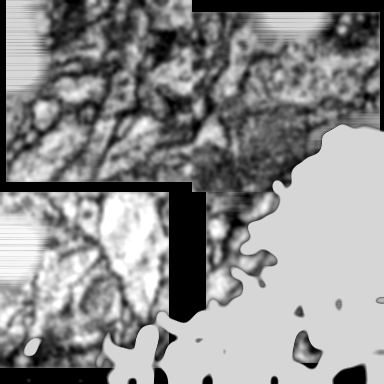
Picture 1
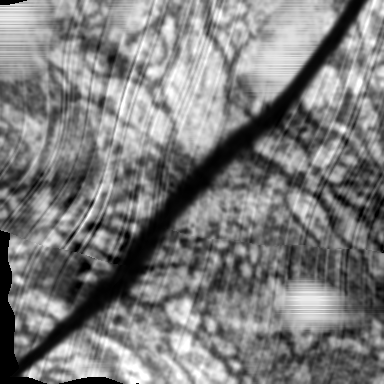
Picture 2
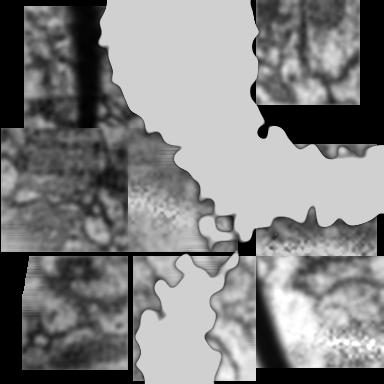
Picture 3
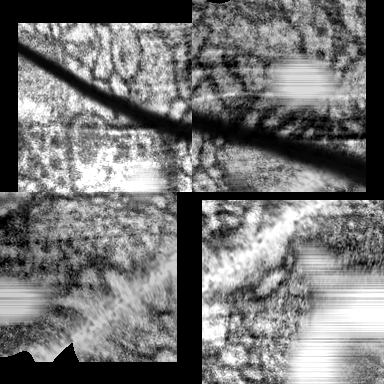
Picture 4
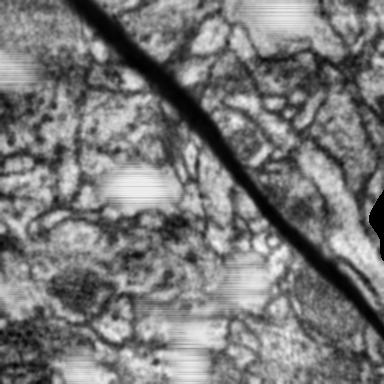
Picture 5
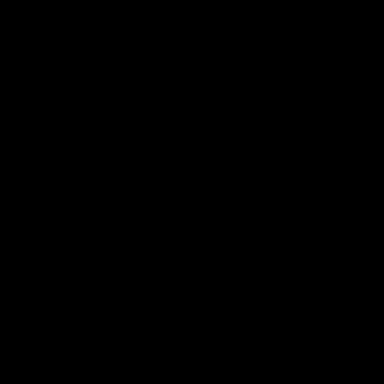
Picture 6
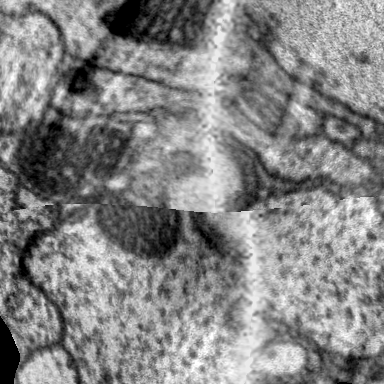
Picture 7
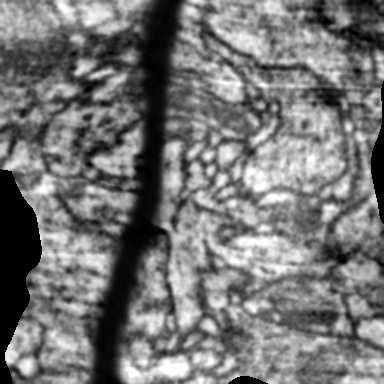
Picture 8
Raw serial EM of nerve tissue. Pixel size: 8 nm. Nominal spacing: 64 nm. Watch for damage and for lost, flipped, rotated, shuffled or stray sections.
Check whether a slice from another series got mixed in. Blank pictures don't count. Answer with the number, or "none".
7

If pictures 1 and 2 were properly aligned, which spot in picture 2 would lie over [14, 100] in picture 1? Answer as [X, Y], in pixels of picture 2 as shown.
[211, 286]

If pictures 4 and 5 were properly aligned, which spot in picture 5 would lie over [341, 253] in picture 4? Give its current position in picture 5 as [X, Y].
[320, 295]

